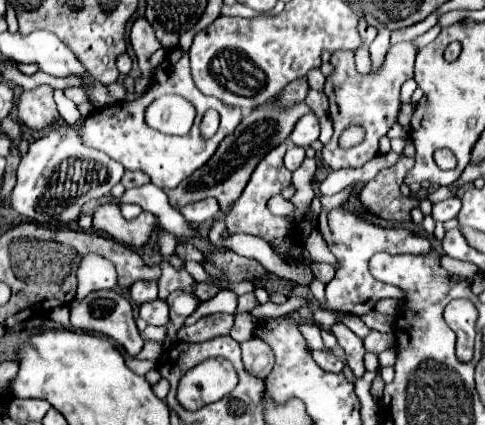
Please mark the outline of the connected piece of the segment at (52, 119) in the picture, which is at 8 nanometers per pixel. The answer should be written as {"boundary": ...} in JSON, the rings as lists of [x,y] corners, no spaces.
{"boundary":[[[43,84],[33,90],[25,90],[17,98],[17,118],[21,124],[35,132],[59,122],[59,112],[53,100],[53,88]]]}

